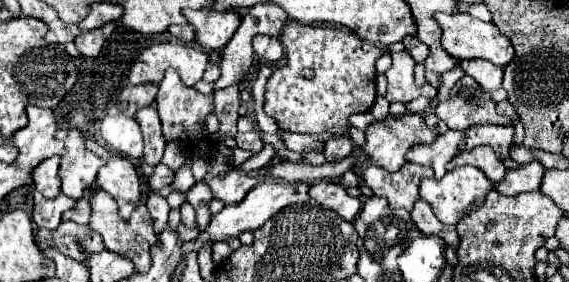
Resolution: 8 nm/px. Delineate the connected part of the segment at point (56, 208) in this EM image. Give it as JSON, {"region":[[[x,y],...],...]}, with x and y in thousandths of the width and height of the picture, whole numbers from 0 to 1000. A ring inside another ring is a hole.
{"region":[[[60,677],[60,755],[56,777],[67,805],[77,812],[98,812],[105,798],[105,770],[112,748],[127,741],[134,727],[130,706],[116,691],[102,691],[98,706],[77,706],[67,677]]]}

